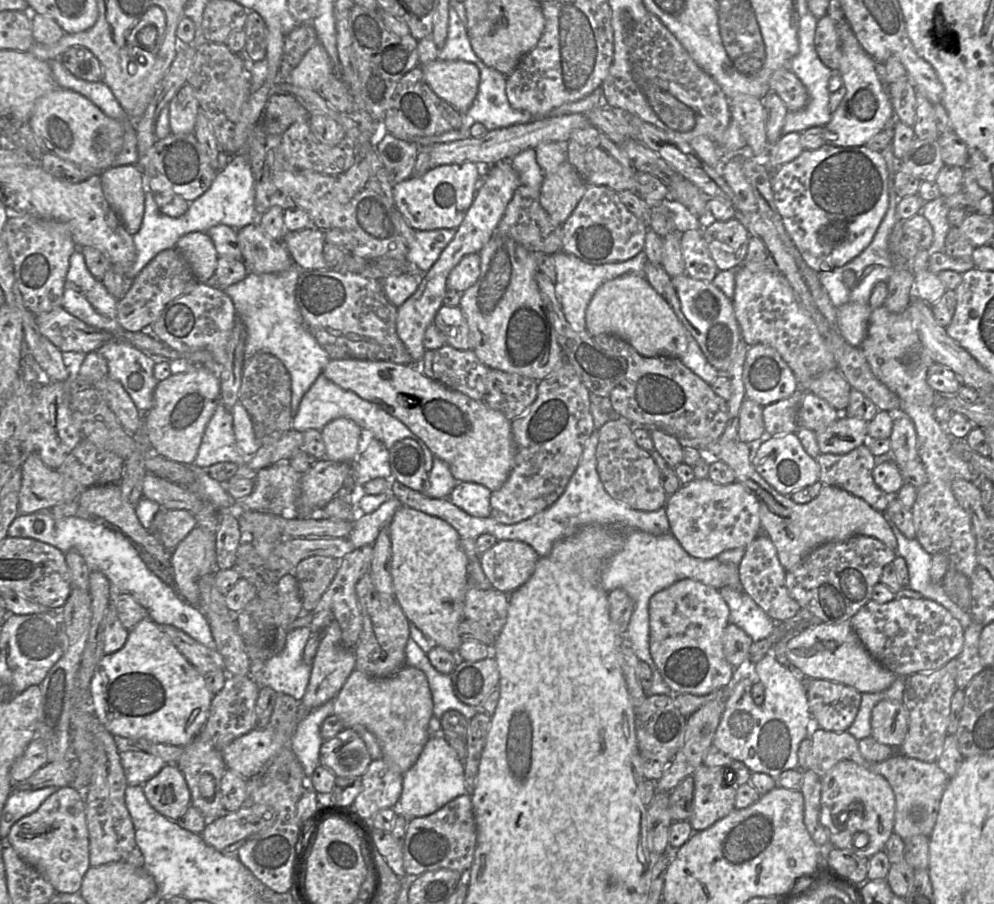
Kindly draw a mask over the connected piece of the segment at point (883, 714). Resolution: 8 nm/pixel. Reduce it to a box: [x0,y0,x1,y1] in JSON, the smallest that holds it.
[871,700,909,748]

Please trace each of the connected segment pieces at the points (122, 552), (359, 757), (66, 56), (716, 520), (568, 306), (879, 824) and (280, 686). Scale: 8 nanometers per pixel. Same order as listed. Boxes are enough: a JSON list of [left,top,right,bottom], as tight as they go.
[[7,508,216,650],[320,727,372,777],[58,47,104,82],[665,479,760,559],[552,250,648,332],[821,760,895,858],[249,627,312,701]]

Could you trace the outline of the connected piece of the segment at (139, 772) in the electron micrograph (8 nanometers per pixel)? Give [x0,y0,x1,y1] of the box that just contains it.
[119,750,166,786]

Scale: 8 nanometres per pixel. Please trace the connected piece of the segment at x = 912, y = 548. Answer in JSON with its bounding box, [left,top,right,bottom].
[881,511,972,630]

